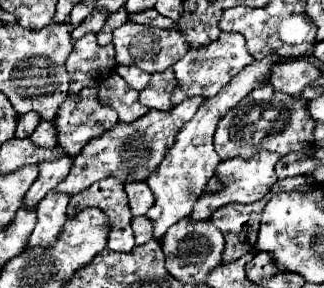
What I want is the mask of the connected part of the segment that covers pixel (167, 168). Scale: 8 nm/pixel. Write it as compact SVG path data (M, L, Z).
M267 56L263 60L253 60L243 72L239 72L239 76L235 76L235 80L231 80L231 84L227 84L227 88L221 88L215 98L205 100L199 106L193 120L183 124L183 128L179 130L179 134L175 138L175 144L169 148L169 152L163 158L163 162L159 164L159 168L147 178L147 184L155 196L155 204L149 208L149 212L145 216L155 222L155 228L153 228L155 240L161 240L169 226L173 226L175 222L179 222L181 218L191 214L195 200L199 200L199 196L205 190L207 180L215 174L215 168L221 162L213 148L213 134L215 134L219 120L227 114L227 110L231 106L235 106L239 100L243 100L251 90L265 86L267 76L271 74L273 64L277 64L277 62L281 62L279 56Z

